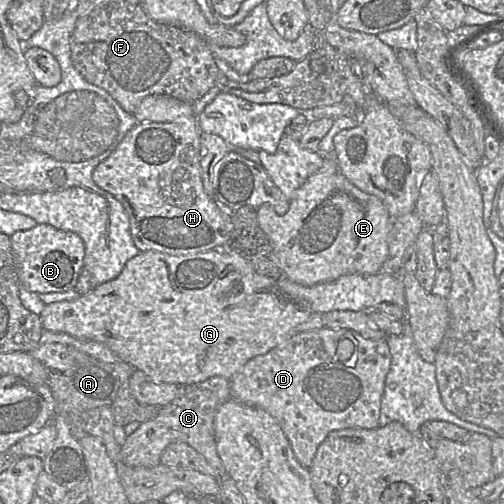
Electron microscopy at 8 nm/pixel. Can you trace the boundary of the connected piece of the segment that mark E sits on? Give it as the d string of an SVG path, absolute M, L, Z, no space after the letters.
M324 156L322 167L294 192L289 199L289 209L286 214L278 215L271 204L263 204L257 208L257 220L259 227L271 242L270 259L282 270L284 277L303 286L313 286L319 283L331 282L345 274L373 275L380 268L388 256L388 234L392 224L390 216L384 203L376 196L365 193L352 184L340 171L334 156Z

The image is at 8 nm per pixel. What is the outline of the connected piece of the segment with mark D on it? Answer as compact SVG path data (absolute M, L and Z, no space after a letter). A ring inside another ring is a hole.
M323 327L295 333L279 347L250 359L230 379L231 397L269 413L287 437L298 462L309 469L319 445L329 433L346 428L379 427L381 400L390 366L391 354L386 339L366 339L350 329Z

